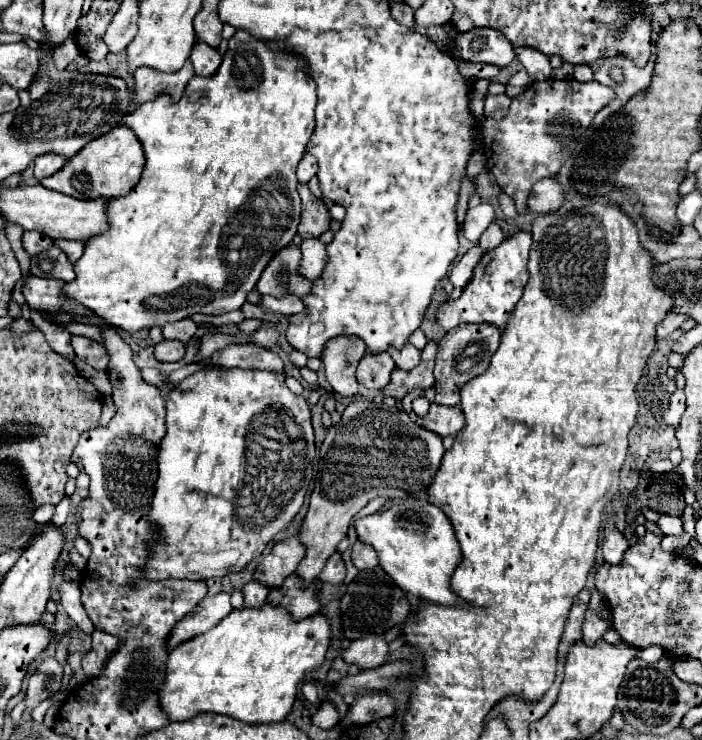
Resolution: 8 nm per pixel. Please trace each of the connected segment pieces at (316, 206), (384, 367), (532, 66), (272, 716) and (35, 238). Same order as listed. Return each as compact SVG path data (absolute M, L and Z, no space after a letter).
M306 183L298 185L298 193L302 197L302 215L300 215L300 225L298 225L298 233L302 235L302 239L318 237L320 233L328 231L328 223L332 219L326 205L318 197L312 195Z
M380 351L377 355L365 354L357 367L356 378L366 388L382 391L390 381L392 369L394 361L386 351Z
M518 47L516 49L516 57L520 59L520 63L524 65L524 69L528 71L528 75L536 81L546 81L552 77L552 65L548 55L540 53L538 49L528 49L528 47Z
M272 603L234 609L210 633L196 635L172 649L160 705L170 721L184 721L202 711L224 713L244 723L282 721L306 675L324 665L330 631L326 613L296 621L288 609Z
M24 231L24 237L22 237L22 243L24 243L24 249L28 255L36 255L36 253L42 253L46 249L50 249L54 245L54 241L50 237L46 237L44 233L36 233L36 231Z

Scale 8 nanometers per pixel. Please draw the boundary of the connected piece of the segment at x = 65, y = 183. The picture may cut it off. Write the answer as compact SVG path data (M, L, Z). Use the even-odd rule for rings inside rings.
M126 125L112 129L112 133L106 133L100 137L100 141L92 141L92 145L86 145L76 157L68 159L64 169L60 173L54 173L52 177L44 179L42 185L46 189L54 189L58 193L76 197L76 199L96 199L96 197L122 197L128 195L136 183L142 177L146 165L146 155L142 149L142 143L134 135L134 131Z

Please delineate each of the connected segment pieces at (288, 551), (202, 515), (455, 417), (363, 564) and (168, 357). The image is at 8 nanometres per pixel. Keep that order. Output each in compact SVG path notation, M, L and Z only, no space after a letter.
M298 531L286 541L280 541L278 545L274 545L272 551L262 557L262 561L258 563L254 571L254 581L260 581L270 587L278 587L288 575L296 571L304 555L306 551L304 551L300 531Z
M208 367L192 373L184 381L180 381L166 399L166 435L160 443L160 455L158 455L158 481L156 481L156 493L152 501L152 521L160 527L162 543L152 549L152 557L146 565L148 577L152 579L164 579L164 577L192 577L192 579L210 579L210 577L224 577L230 571L240 571L246 567L254 557L262 555L266 545L274 539L278 531L290 525L294 515L300 511L310 479L312 479L312 463L314 463L314 431L310 423L310 409L304 397L294 395L286 383L284 375L260 371L260 369L240 369L240 367Z
M430 403L430 411L422 417L418 417L418 425L424 425L426 429L446 435L456 435L464 429L464 413L460 407L446 407L440 403Z
M356 541L352 547L352 563L358 569L374 569L378 565L376 549L372 549L372 545L368 545L368 543Z
M162 339L156 345L156 359L158 361L180 361L184 357L184 343L182 341L170 341L170 339Z

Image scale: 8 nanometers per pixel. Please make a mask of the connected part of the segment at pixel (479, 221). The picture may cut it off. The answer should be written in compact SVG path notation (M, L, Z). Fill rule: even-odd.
M480 203L478 207L468 209L466 213L466 221L462 227L462 233L466 239L470 239L472 243L476 243L480 239L480 235L488 229L488 225L494 221L494 207L490 203Z

